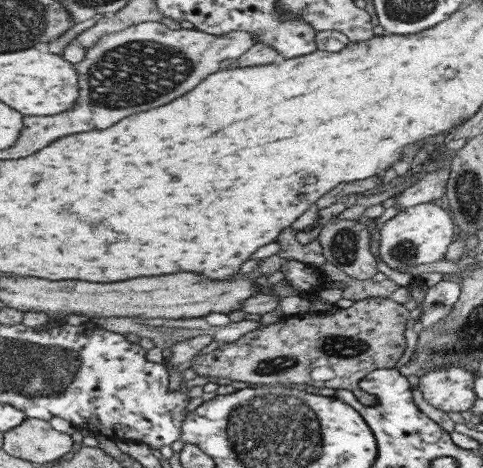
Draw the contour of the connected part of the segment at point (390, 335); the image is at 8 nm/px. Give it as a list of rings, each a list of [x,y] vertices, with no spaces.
[[[365,298],[328,314],[282,318],[195,358],[188,374],[211,379],[227,377],[251,385],[305,383],[318,388],[348,389],[365,407],[373,407],[377,400],[363,393],[362,379],[370,371],[393,368],[403,355],[405,319],[405,306],[388,298]]]

